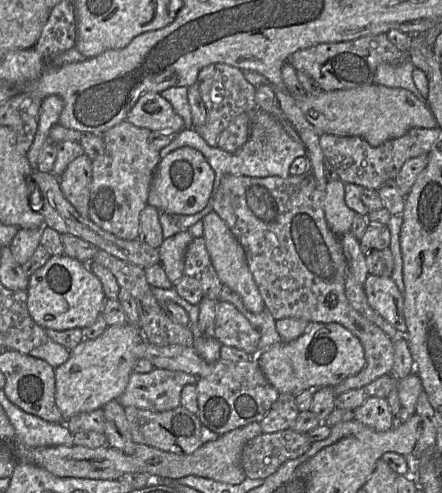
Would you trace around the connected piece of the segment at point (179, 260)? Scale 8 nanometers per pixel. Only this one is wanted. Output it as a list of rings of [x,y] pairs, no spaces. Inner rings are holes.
[[[189,230],[180,231],[164,239],[158,248],[160,264],[173,284],[176,284],[185,275],[186,252],[194,239]]]

